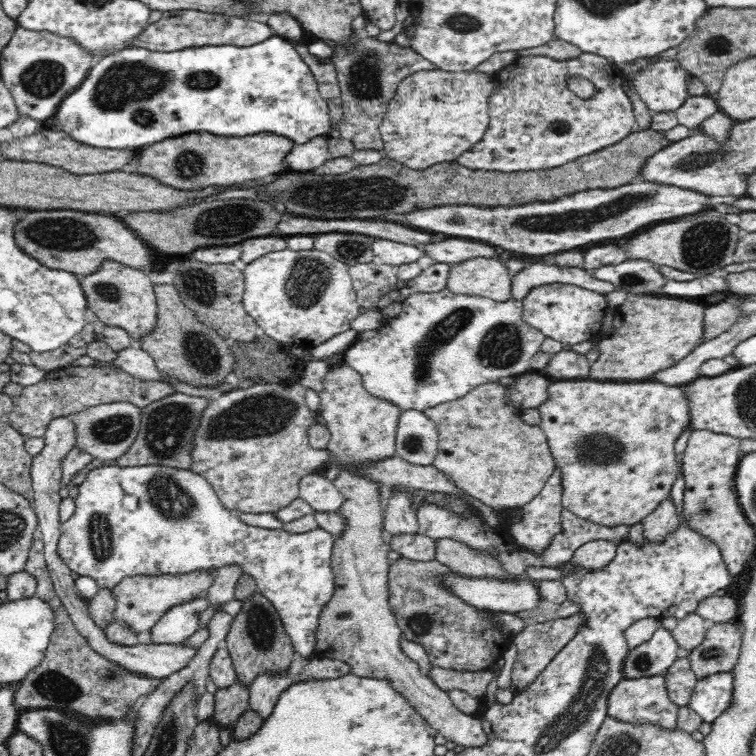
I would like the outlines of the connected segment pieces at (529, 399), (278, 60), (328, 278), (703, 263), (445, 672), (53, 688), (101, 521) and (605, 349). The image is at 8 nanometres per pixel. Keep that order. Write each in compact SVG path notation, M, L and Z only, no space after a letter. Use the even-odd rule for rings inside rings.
M535 372L518 375L519 381L510 387L508 397L514 405L520 409L537 408L547 397L548 380L545 377L536 375Z
M274 35L252 46L202 46L202 48L184 48L174 52L150 52L145 48L137 46L126 48L120 54L114 56L104 56L96 61L86 76L82 86L80 86L70 96L66 96L56 114L54 114L54 124L52 128L64 131L74 139L100 148L109 149L137 149L142 150L148 145L160 142L161 140L177 137L186 133L201 131L202 129L216 135L246 136L258 133L276 133L294 139L294 144L302 144L313 139L315 136L326 135L330 128L330 111L328 105L322 97L318 81L310 67L302 60L300 53L296 50L295 43L280 35Z
M279 250L268 252L250 262L243 270L245 290L243 306L246 313L259 325L260 331L278 343L298 345L310 349L351 329L351 323L362 313L349 275L349 265L319 250Z
M697 212L672 222L668 220L666 224L653 224L638 234L640 236L628 240L628 246L625 246L632 258L648 260L660 266L672 266L676 270L702 277L735 263L735 250L743 233L739 225L730 223L724 214Z
M434 666L430 672L430 678L442 690L463 690L472 696L485 698L488 684L494 676L491 668L477 671L456 671Z
M37 536L32 542L25 572L35 578L35 597L43 600L53 612L53 633L49 638L44 658L23 678L22 686L16 692L16 705L31 709L56 709L78 714L92 721L121 717L134 704L148 696L162 679L136 676L121 666L110 662L88 644L88 639L80 634L74 621L56 594L44 555L44 543Z
M145 464L140 466L102 466L94 468L92 472L88 472L86 478L79 484L79 495L75 499L75 512L66 521L61 523L61 535L58 541L58 556L70 571L78 576L88 576L93 578L101 588L114 588L116 584L120 584L124 578L128 576L164 576L164 575L188 575L193 573L216 573L225 567L240 567L240 571L246 576L253 578L257 584L258 592L264 592L264 596L274 605L274 608L280 615L282 624L288 635L294 651L298 651L302 655L311 655L312 658L317 654L314 650L316 629L318 626L318 617L322 607L330 600L334 590L335 575L333 572L332 552L334 552L334 542L336 538L330 531L324 530L322 527L310 532L296 534L286 531L286 529L268 530L258 526L252 526L250 523L244 522L239 512L228 510L217 497L214 489L208 484L208 481L200 474L194 471L171 466L158 464ZM280 566L280 578L264 578L264 576L272 576L272 572L278 572Z
M657 294L624 295L624 302L613 309L614 323L612 330L602 342L602 353L596 363L591 364L590 378L599 381L646 381L652 374L675 366L688 354L705 341L705 311L707 307L698 304L697 300L680 299L679 297Z

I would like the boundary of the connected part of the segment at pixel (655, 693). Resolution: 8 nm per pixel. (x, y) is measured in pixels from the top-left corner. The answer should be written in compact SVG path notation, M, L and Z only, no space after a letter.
M663 675L644 677L637 679L623 678L610 691L607 700L607 716L618 722L630 724L647 724L657 726L662 730L679 730L678 728L679 706L672 702L667 693L667 686Z

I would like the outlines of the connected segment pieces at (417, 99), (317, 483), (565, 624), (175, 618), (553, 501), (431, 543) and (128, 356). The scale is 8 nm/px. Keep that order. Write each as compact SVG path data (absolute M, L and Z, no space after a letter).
M422 70L400 81L379 129L383 153L412 170L453 161L480 142L490 126L488 102L495 90L492 77L480 72Z
M317 473L300 480L299 497L320 513L338 513L344 504L344 497L336 485L326 476Z
M577 613L568 618L553 619L551 622L542 620L540 623L536 622L531 625L526 623L524 630L516 634L512 640L518 647L518 656L513 664L512 684L510 686L514 693L522 690L548 666L548 663L558 654L558 651L562 650L563 646L566 646L566 643L572 640L582 621L583 618Z
M198 595L168 608L151 628L150 642L152 644L186 642L200 630L200 614L208 610L209 606L211 606L209 598L206 595Z
M556 468L542 492L523 506L524 520L509 525L507 533L515 544L535 556L544 556L552 540L562 532L561 494L561 472Z
M382 530L381 534L392 550L396 552L396 556L406 557L413 561L430 562L437 560L436 550L438 543L433 538L419 534L400 534L400 536L391 536Z
M136 343L123 349L117 352L116 358L111 362L112 365L120 366L125 372L142 379L163 379L159 377L159 370L150 354Z

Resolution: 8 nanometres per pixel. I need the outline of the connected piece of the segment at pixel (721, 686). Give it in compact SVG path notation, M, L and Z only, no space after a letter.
M734 669L717 672L697 681L689 702L704 722L714 722L734 702Z

